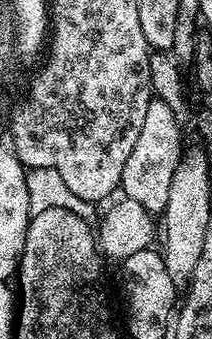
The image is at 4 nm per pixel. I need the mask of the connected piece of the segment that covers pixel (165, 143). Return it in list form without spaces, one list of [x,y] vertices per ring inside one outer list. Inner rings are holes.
[[[151,99],[148,103],[148,112],[144,115],[140,136],[136,138],[136,147],[132,147],[128,163],[124,163],[121,192],[136,199],[136,203],[140,203],[140,207],[144,207],[152,215],[161,214],[168,203],[172,175],[176,175],[176,167],[184,152],[182,124],[180,118],[172,111],[172,107],[168,107],[168,103]]]

